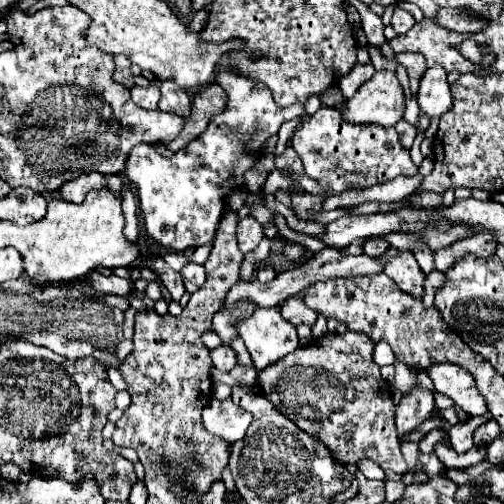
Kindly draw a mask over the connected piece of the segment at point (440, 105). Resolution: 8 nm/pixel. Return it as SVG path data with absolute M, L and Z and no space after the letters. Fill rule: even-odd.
M434 65L424 73L418 89L418 105L430 117L440 117L450 109L452 95L442 65Z

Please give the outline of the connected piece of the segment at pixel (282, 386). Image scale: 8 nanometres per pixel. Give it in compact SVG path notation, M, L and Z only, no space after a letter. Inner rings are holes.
M348 331L346 335L326 333L324 337L310 341L306 347L300 347L294 353L286 355L286 359L266 369L266 373L258 373L258 385L264 397L268 397L282 415L286 415L292 423L296 423L296 427L300 427L308 435L322 441L340 463L358 463L360 459L366 457L376 461L384 471L406 473L408 467L400 453L398 437L394 437L396 405L386 393L388 385L382 379L380 365L374 363L372 353L374 343L366 337L366 333L356 331Z

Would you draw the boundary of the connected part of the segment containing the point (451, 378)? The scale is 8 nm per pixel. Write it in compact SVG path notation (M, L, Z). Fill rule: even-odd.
M436 363L426 369L428 377L432 379L438 393L450 397L458 407L462 407L470 417L484 415L486 403L484 397L480 397L474 379L466 369L454 363Z

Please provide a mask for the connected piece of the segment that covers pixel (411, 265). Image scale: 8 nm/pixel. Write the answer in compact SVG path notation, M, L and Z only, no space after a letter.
M398 253L396 257L392 257L386 267L384 273L408 295L412 297L422 297L422 281L424 281L424 273L418 267L416 259L412 253Z

